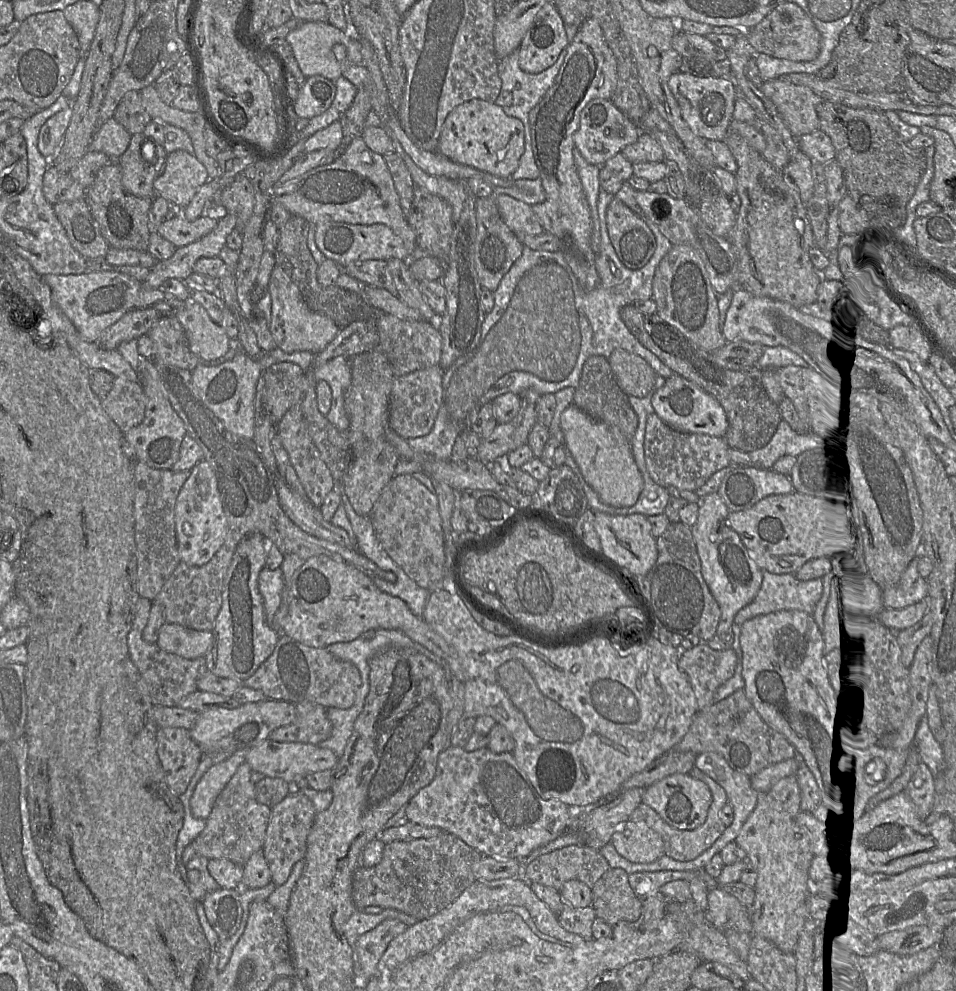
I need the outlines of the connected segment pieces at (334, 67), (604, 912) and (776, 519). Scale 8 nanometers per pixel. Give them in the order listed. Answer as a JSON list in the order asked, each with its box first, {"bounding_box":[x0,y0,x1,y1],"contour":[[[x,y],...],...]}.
[{"bounding_box":[286,21,362,81],"contour":[[[305,21],[286,36],[286,41],[292,48],[293,55],[303,75],[308,78],[321,75],[335,81],[342,76],[340,62],[333,54],[332,48],[335,44],[343,44],[347,49],[347,61],[352,64],[362,65],[360,39],[350,31],[342,31],[328,22]]]},{"bounding_box":[591,868,642,926],"contour":[[[609,868],[591,888],[596,916],[614,926],[619,921],[639,918],[642,901],[629,884],[628,873],[622,868]]]},{"bounding_box":[725,491,852,575],"contour":[[[795,491],[765,497],[748,510],[730,512],[725,524],[740,536],[763,571],[795,575],[810,560],[840,555],[852,521],[850,501],[823,500]]]}]

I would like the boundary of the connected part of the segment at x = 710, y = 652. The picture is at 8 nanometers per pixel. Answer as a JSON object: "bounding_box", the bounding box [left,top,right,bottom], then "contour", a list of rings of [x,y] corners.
{"bounding_box":[678,642,736,711],"contour":[[[706,642],[681,652],[678,667],[689,679],[698,711],[714,703],[716,690],[734,675],[736,664],[732,648],[714,650]]]}

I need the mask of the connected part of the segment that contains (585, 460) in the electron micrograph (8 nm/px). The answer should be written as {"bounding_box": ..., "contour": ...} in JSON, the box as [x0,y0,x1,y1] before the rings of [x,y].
{"bounding_box":[560,404,644,507],"contour":[[[574,404],[561,414],[560,426],[566,450],[599,499],[612,507],[633,506],[644,488],[644,480],[635,463],[630,441],[620,430],[591,418]]]}

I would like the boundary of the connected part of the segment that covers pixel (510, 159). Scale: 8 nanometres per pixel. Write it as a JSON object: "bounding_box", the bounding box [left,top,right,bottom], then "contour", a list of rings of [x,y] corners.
{"bounding_box":[437,99,525,178],"contour":[[[472,99],[448,114],[437,150],[454,162],[500,178],[511,178],[525,150],[524,125],[519,119],[506,115],[496,103]]]}

